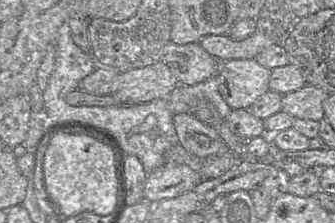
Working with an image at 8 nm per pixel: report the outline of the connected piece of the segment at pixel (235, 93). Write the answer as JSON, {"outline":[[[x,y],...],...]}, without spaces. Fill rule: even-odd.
{"outline":[[[232,59],[221,63],[219,92],[232,109],[248,109],[269,90],[272,69],[253,59]]]}

